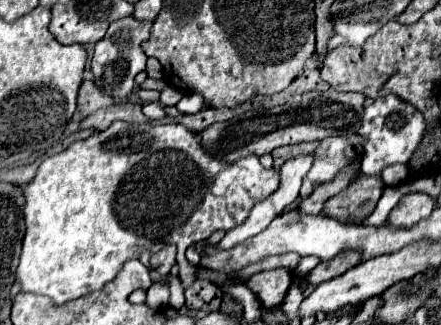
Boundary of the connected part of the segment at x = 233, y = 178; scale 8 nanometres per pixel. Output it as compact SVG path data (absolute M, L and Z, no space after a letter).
M115 121L105 131L93 133L89 139L77 141L69 149L65 149L63 153L57 153L57 155L45 159L41 163L35 179L25 185L23 193L27 197L27 203L25 203L27 233L25 233L25 239L23 239L21 261L19 261L19 267L17 267L17 279L21 281L21 291L47 295L57 305L63 305L63 303L67 303L71 299L79 299L79 297L83 297L83 295L87 295L91 291L101 289L105 283L109 283L119 273L119 269L123 267L125 261L139 259L139 255L143 251L151 249L153 245L175 243L181 249L181 247L189 247L189 245L199 243L199 241L207 241L217 229L231 231L231 229L235 229L235 225L239 227L247 219L247 215L251 213L253 205L267 199L277 187L279 187L279 169L275 169L275 167L265 169L259 163L257 155L243 157L243 159L239 159L235 163L223 163L219 159L211 159L211 155L207 155L207 149L197 139L197 133L189 131L185 125L163 123L163 121L149 121L149 123L141 123L141 125L131 125L131 123L125 123L125 121Z

